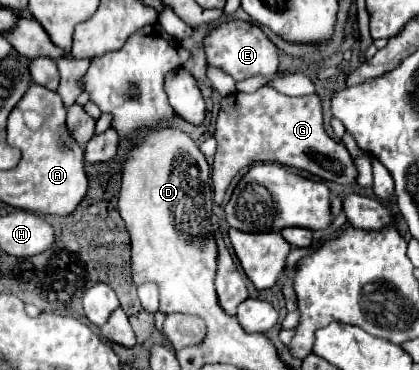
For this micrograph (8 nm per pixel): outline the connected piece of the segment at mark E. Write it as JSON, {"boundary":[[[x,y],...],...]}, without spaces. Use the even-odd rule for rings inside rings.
{"boundary":[[[245,20],[225,22],[207,34],[203,44],[207,52],[207,62],[225,70],[235,80],[243,80],[259,74],[265,78],[271,78],[279,70],[279,52],[257,24],[251,24]]]}

